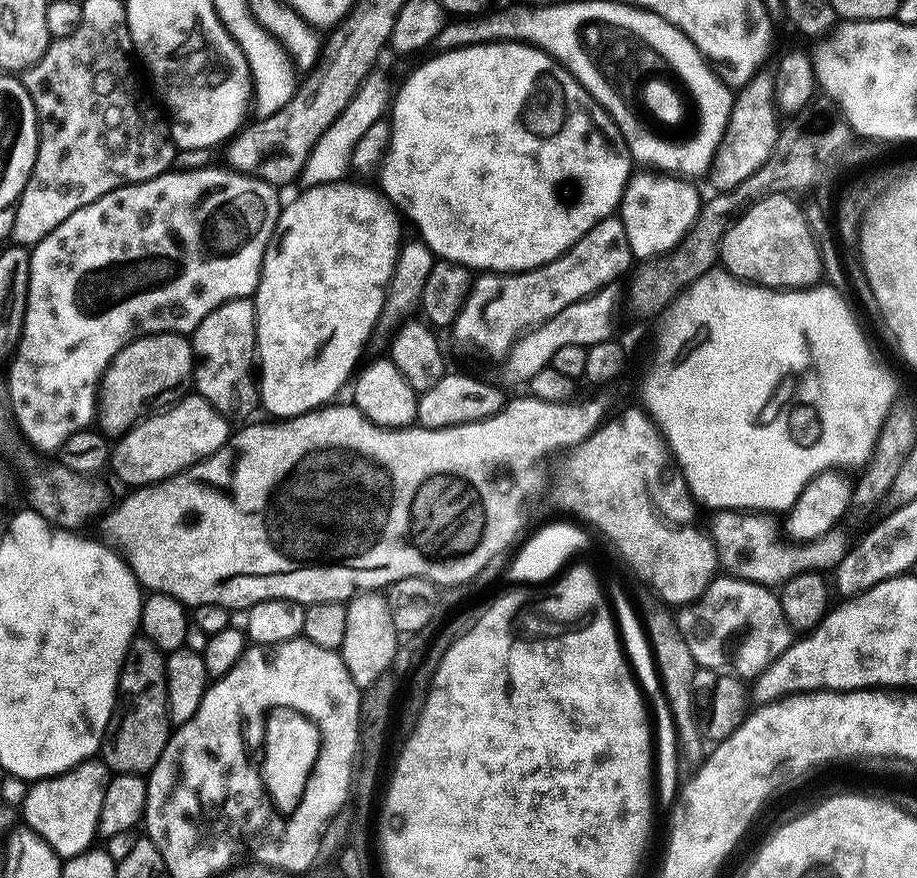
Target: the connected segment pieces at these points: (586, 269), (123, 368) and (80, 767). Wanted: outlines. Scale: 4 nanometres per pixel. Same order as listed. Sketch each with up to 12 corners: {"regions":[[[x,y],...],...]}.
{"regions":[[[619,215],[561,256],[471,281],[450,335],[507,357],[634,257]],[[187,335],[137,336],[104,372],[103,431],[123,436],[193,380]],[[93,758],[31,785],[22,820],[57,856],[87,852],[110,773]]]}

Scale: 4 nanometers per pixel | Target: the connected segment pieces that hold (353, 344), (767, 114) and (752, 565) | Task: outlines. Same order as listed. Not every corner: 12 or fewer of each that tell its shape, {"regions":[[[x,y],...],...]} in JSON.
{"regions":[[[375,187],[283,205],[254,293],[258,400],[337,399],[386,308]],[[757,71],[733,97],[708,173],[732,191],[776,145],[775,75]],[[720,510],[710,534],[725,573],[779,585],[816,564],[788,552],[771,515]]]}

